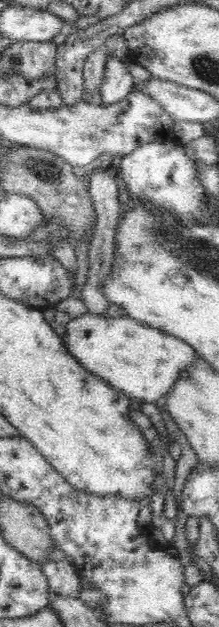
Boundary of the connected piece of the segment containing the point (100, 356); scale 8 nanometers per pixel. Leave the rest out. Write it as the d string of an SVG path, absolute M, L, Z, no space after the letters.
M89 311L66 323L62 340L74 359L95 378L101 378L109 387L132 399L149 403L161 402L181 373L185 373L199 356L178 337L141 325L132 317L107 317Z

